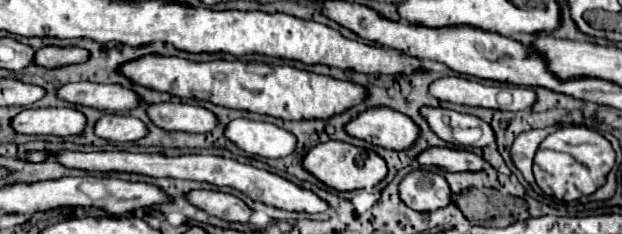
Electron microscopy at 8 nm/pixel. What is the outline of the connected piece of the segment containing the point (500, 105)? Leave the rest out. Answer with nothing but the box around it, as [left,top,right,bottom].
[429,76,535,112]

